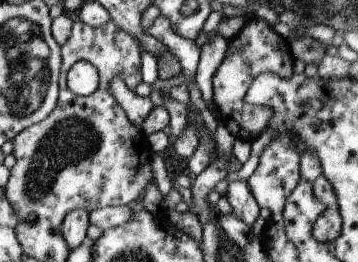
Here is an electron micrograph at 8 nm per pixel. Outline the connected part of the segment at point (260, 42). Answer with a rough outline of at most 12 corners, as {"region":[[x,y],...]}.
{"region":[[255,16],[228,42],[211,101],[251,143],[272,110],[244,101],[260,72],[292,77],[288,41]]}

